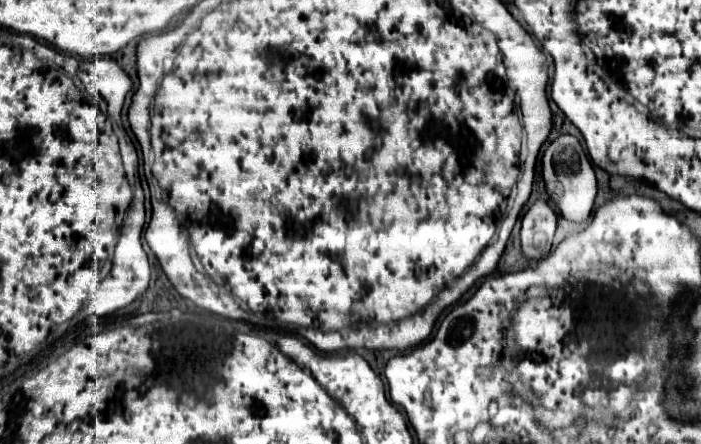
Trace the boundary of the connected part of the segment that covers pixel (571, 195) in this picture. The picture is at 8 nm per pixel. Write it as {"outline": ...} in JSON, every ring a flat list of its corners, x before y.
{"outline":[[561,134,545,148,545,152,543,152,543,180,545,180,547,194,557,204,563,218,567,218,571,222,585,222,589,218,593,202,595,202,595,194,597,194,597,180,595,180,593,166,575,136]]}

